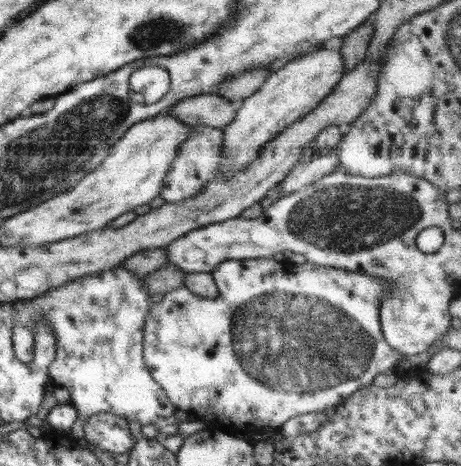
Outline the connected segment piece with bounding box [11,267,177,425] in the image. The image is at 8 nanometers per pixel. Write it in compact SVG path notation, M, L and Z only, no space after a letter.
M120 268L103 271L84 277L72 283L54 288L32 300L15 302L15 326L11 334L12 357L17 362L28 364L33 359L35 324L45 320L56 335L56 354L50 364L49 376L56 386L66 388L71 395L71 403L84 422L100 412L120 415L128 420L138 420L144 424L162 424L167 416L172 416L177 406L170 403L165 391L152 379L144 362L143 325L151 304L150 296L143 288L145 278Z

